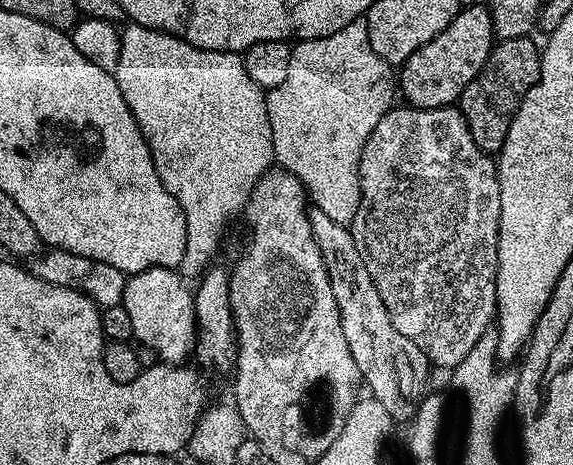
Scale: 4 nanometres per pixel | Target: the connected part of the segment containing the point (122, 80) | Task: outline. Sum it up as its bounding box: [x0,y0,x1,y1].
[114,24,276,280]

